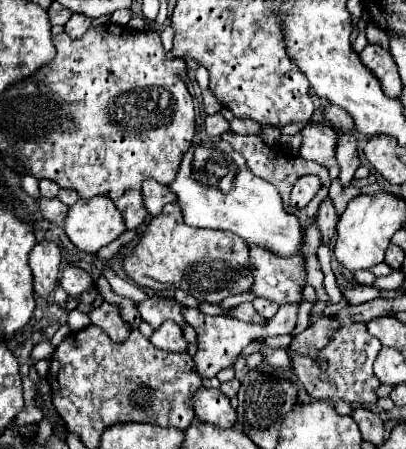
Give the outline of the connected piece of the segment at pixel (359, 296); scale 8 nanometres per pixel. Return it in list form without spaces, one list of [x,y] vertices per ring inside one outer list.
[[[366,285],[366,287],[340,287],[342,295],[350,301],[350,303],[366,303],[370,299],[376,299],[380,297],[380,291],[372,285]]]

